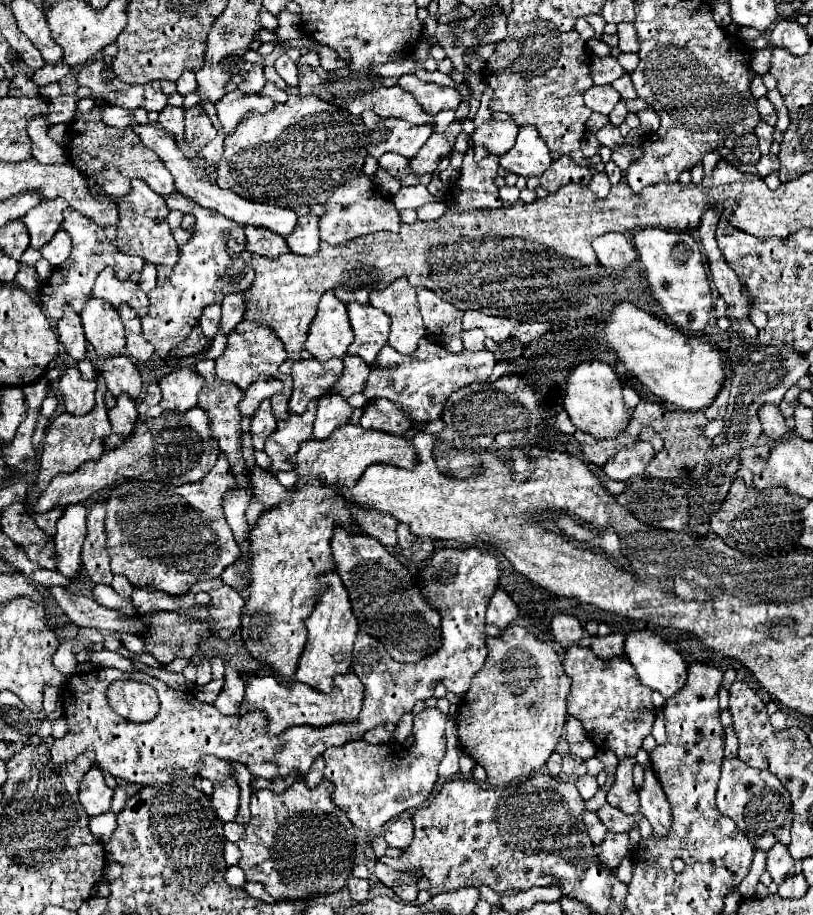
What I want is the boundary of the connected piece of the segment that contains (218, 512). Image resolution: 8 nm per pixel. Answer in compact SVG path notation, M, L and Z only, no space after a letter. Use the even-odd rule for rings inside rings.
M224 456L218 458L216 466L208 472L208 476L204 476L202 480L198 482L190 482L190 484L184 484L184 486L166 486L162 488L158 482L144 482L144 480L124 480L120 482L120 486L112 488L110 496L108 496L108 504L106 504L106 534L108 534L108 542L106 542L106 548L108 548L108 554L110 554L110 566L112 566L112 572L114 574L124 574L128 576L128 580L132 582L132 586L154 586L166 594L184 594L188 592L190 584L198 582L198 580L206 580L206 578L214 578L214 576L220 576L222 570L230 564L234 564L240 556L240 548L238 548L238 542L234 540L234 534L224 518L224 494L228 490L232 490L236 486L236 478L230 470L230 464Z

